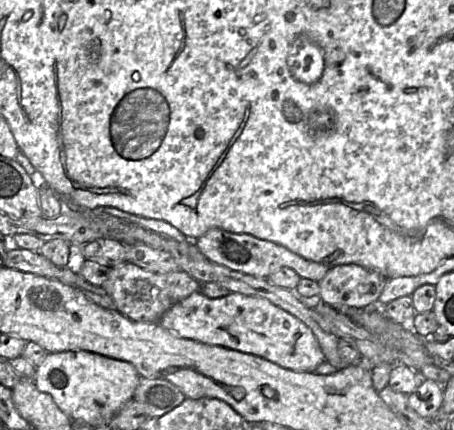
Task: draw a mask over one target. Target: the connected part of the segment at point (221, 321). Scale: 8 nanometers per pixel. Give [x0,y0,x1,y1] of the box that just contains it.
[159,290,325,373]

